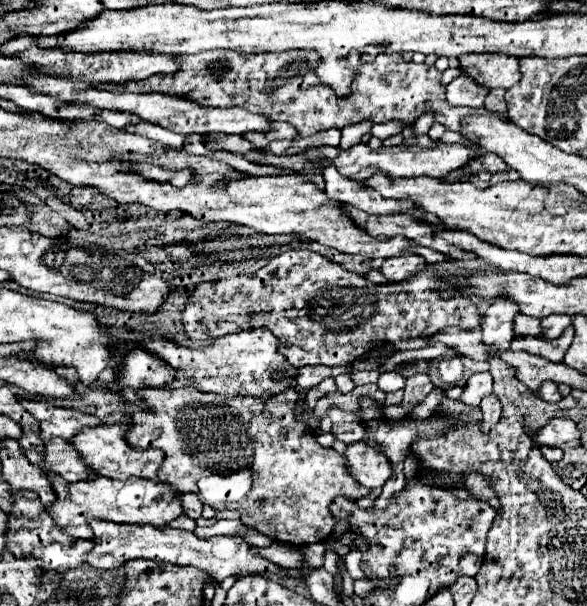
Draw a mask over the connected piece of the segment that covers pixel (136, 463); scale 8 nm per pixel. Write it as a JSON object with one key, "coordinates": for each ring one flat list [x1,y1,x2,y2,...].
{"coordinates":[[114,424,114,426,96,426,96,428,88,428,88,430,82,430,76,438,72,438,70,442,76,446,76,450,80,448,80,454,84,454,84,458,88,458,88,462,92,462,92,466,96,466,98,474,100,476,106,476,106,478,112,478,112,480,126,480,130,476,136,476,136,478,152,478,156,480,156,472,164,460,164,452,162,450,156,450,156,448,146,448,146,450,134,450,128,440,126,440,126,434,128,434,130,426,124,426,124,424]]}

